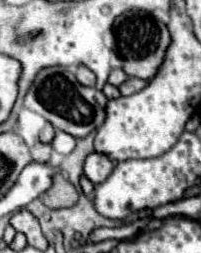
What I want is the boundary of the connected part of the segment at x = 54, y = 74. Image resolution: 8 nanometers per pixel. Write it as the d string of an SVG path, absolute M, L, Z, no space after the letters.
M51 66L43 68L31 88L25 94L25 106L37 114L41 114L45 120L49 120L55 128L69 132L75 138L83 138L89 132L97 130L105 120L105 94L97 88L89 88L77 82L77 78L63 66Z

